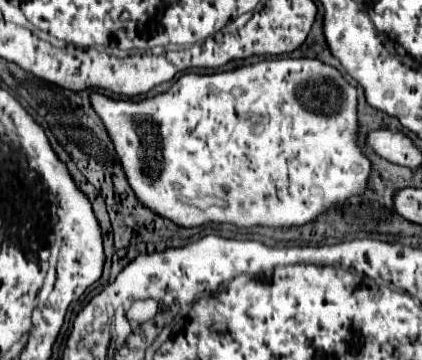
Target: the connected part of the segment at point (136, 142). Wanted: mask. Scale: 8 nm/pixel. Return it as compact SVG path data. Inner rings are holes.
M281 57L281 59L265 59L253 65L235 67L231 71L213 73L213 75L199 75L199 73L185 73L181 75L171 89L165 93L159 93L155 97L147 97L141 101L123 101L123 99L111 99L101 93L91 95L91 103L97 111L97 115L103 119L103 125L115 145L119 163L123 167L123 173L127 177L129 187L133 189L137 201L153 211L155 215L161 215L169 221L173 221L179 227L199 227L203 223L229 223L235 227L275 227L275 229L289 229L289 227L303 227L311 221L315 221L319 215L341 209L341 205L351 195L363 195L369 187L369 175L371 175L371 161L363 153L363 149L357 143L359 135L359 117L357 117L357 87L351 85L343 73L339 73L335 67L311 59L311 57Z

